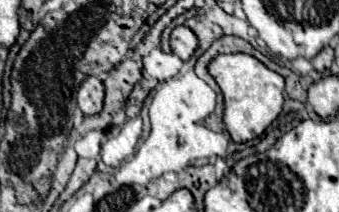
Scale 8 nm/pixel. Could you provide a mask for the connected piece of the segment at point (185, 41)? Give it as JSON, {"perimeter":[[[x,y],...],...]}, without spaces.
{"perimeter":[[[185,25],[175,27],[173,33],[171,33],[171,51],[179,59],[187,61],[195,53],[195,49],[197,49],[197,37],[193,35],[193,31]]]}

